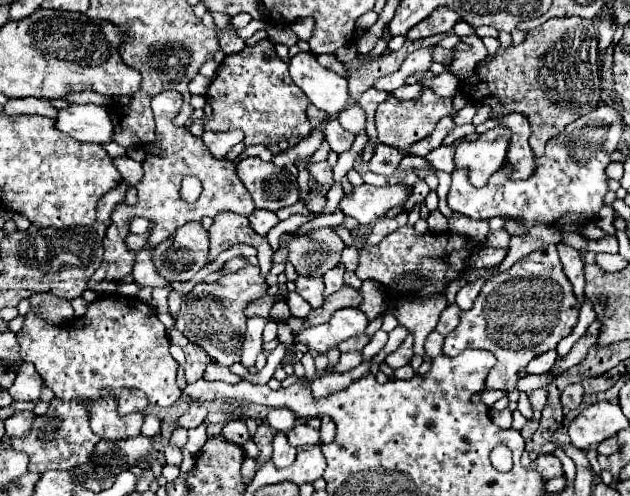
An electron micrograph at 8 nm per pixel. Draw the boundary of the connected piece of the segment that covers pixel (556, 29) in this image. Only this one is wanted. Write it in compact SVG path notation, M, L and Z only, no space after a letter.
M579 16L567 18L551 18L535 30L527 32L527 38L519 46L509 46L507 50L499 48L497 58L483 64L475 70L471 78L461 82L471 100L493 106L493 118L499 114L521 112L531 122L531 138L529 146L535 156L541 156L547 140L559 136L569 122L593 110L601 100L601 82L599 82L599 56L597 56L597 30L593 20L585 20Z

